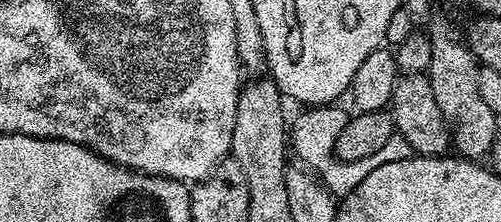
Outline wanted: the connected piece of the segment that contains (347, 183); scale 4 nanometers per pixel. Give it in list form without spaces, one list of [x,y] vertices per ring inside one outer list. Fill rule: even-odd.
[[[334,104],[304,108],[302,110],[303,114],[290,126],[289,145],[294,156],[296,153],[304,161],[300,162],[310,172],[314,173],[336,198],[342,199],[348,193],[351,193],[353,187],[357,187],[357,183],[361,183],[361,179],[365,179],[365,175],[369,175],[369,171],[377,171],[377,167],[381,167],[385,163],[401,163],[401,159],[409,159],[413,156],[409,143],[405,141],[401,134],[394,132],[391,134],[389,143],[385,143],[385,147],[381,147],[381,151],[369,155],[369,159],[339,160],[335,156],[335,140],[341,131],[341,127],[345,127],[348,114],[346,112],[338,113],[335,108]]]

